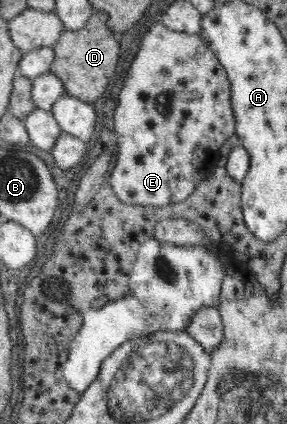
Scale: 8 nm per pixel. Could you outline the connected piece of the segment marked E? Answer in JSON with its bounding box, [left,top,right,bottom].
[108,21,235,207]

